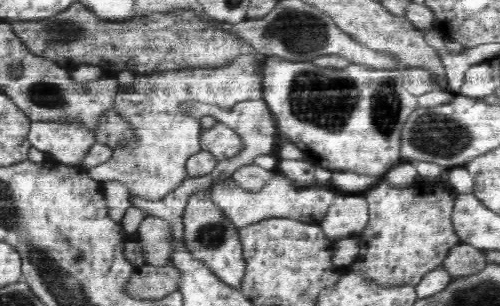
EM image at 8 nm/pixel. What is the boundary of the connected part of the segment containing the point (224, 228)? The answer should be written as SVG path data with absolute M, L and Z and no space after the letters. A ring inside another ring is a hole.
M211 187L199 189L189 197L183 215L183 243L187 244L187 248L190 248L194 256L203 260L203 263L207 264L207 267L211 268L219 279L239 289L246 272L243 243L239 239L238 228L227 219L227 216L223 215L218 204L211 199L210 191Z

